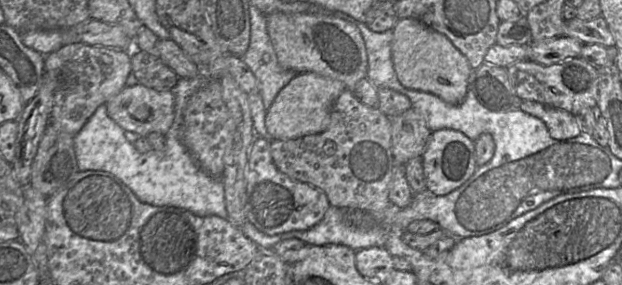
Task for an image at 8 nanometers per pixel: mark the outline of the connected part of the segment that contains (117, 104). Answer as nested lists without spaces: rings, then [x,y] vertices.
[[[142,84],[125,86],[106,103],[107,113],[124,131],[131,131],[139,136],[152,132],[165,135],[173,124],[175,96],[172,91],[157,91]]]

